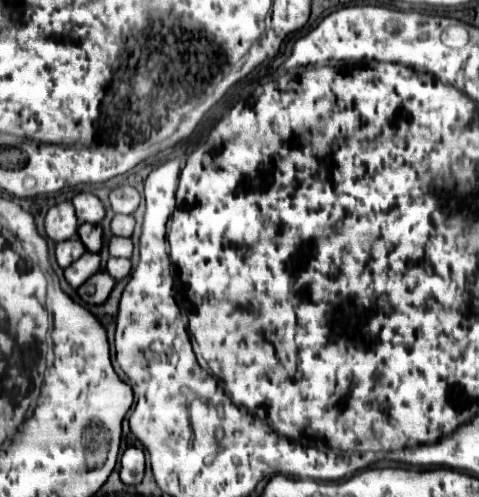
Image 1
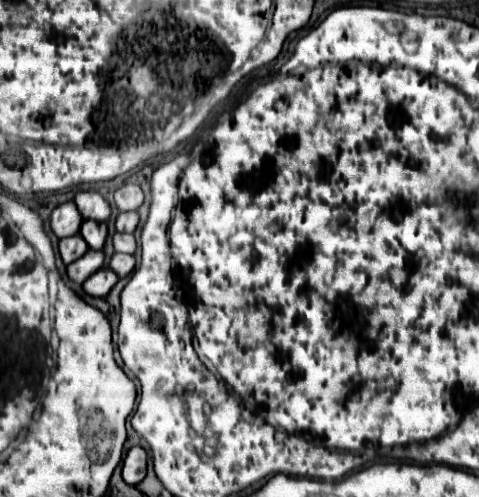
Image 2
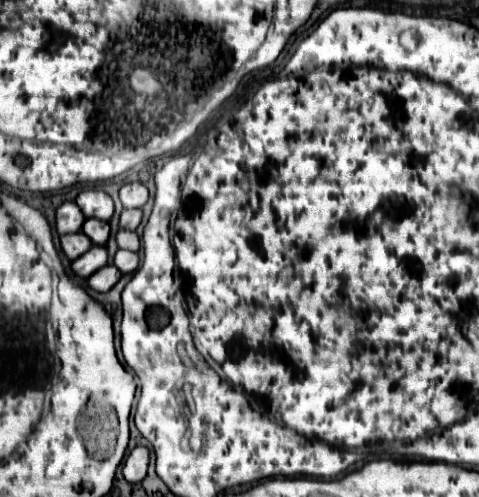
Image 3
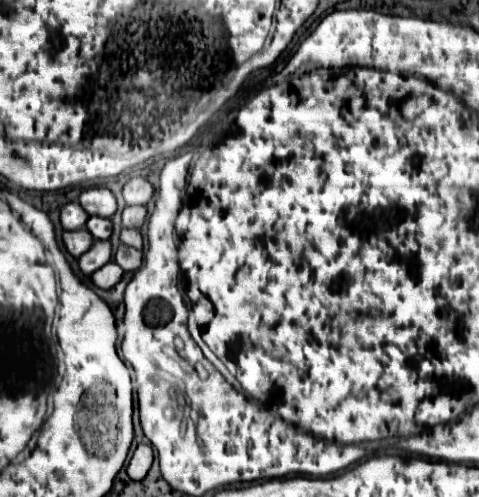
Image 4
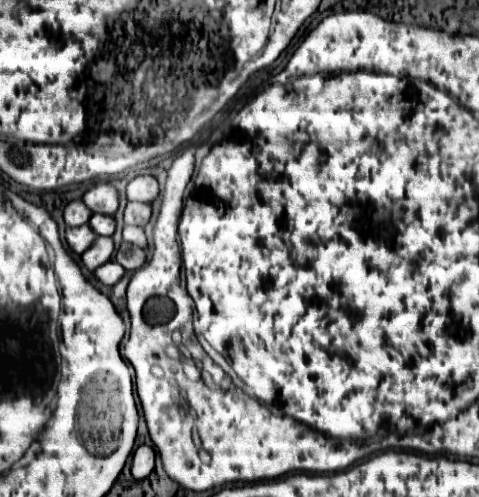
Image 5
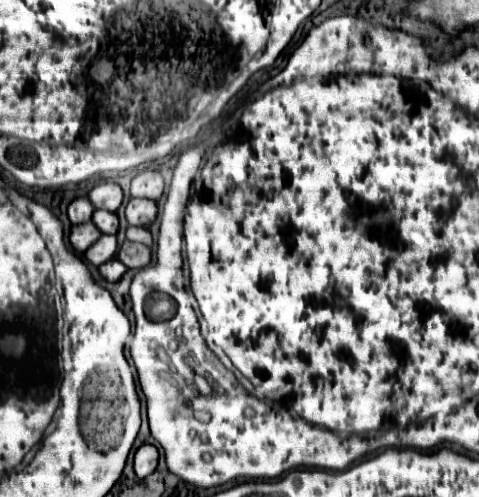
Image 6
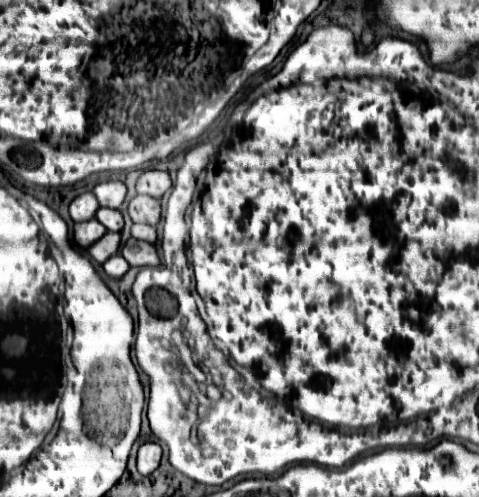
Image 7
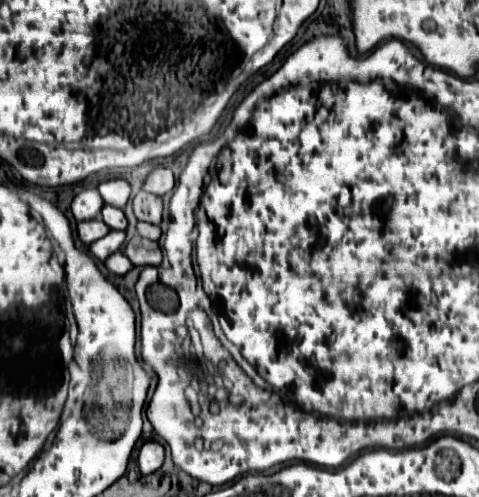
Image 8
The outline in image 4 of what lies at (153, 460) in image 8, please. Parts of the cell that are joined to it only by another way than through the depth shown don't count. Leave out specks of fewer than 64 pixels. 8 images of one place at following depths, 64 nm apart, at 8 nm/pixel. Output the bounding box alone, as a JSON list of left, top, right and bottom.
[128,444,154,480]

